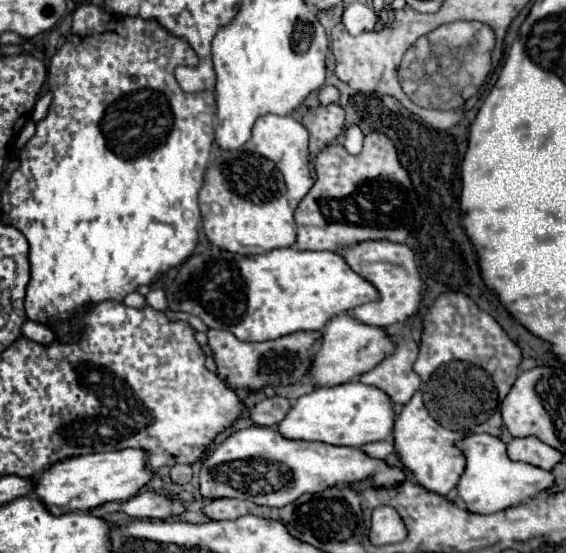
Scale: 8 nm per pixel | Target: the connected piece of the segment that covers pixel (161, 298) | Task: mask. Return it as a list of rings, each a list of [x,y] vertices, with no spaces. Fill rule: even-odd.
[[[152,289],[146,296],[146,302],[149,306],[162,311],[167,306],[165,293],[161,289]],[[161,304],[161,305],[160,305]],[[163,306],[163,308],[162,308]],[[161,309],[161,310],[160,310]]]

